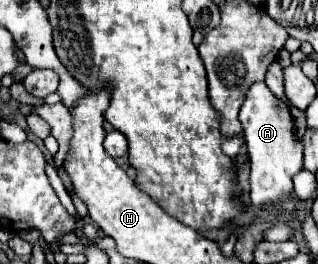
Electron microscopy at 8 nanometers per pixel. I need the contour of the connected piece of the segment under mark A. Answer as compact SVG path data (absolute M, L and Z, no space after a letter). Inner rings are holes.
M264 81L254 83L240 109L240 123L250 153L250 203L260 209L266 203L286 201L292 187L292 177L302 169L302 143L294 139L294 121L288 105L272 95Z

